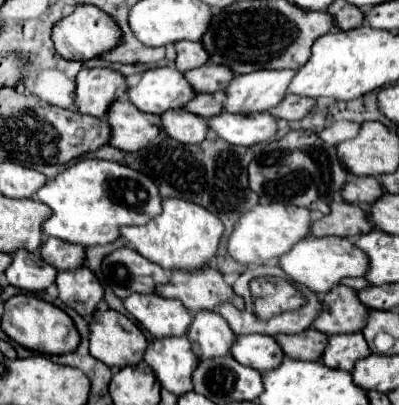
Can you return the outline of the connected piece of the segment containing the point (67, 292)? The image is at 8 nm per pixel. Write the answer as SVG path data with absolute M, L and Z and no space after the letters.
M77 268L73 272L59 272L57 276L57 288L59 298L77 314L81 316L93 316L99 308L99 302L103 300L103 288L97 280L97 276L87 268Z

